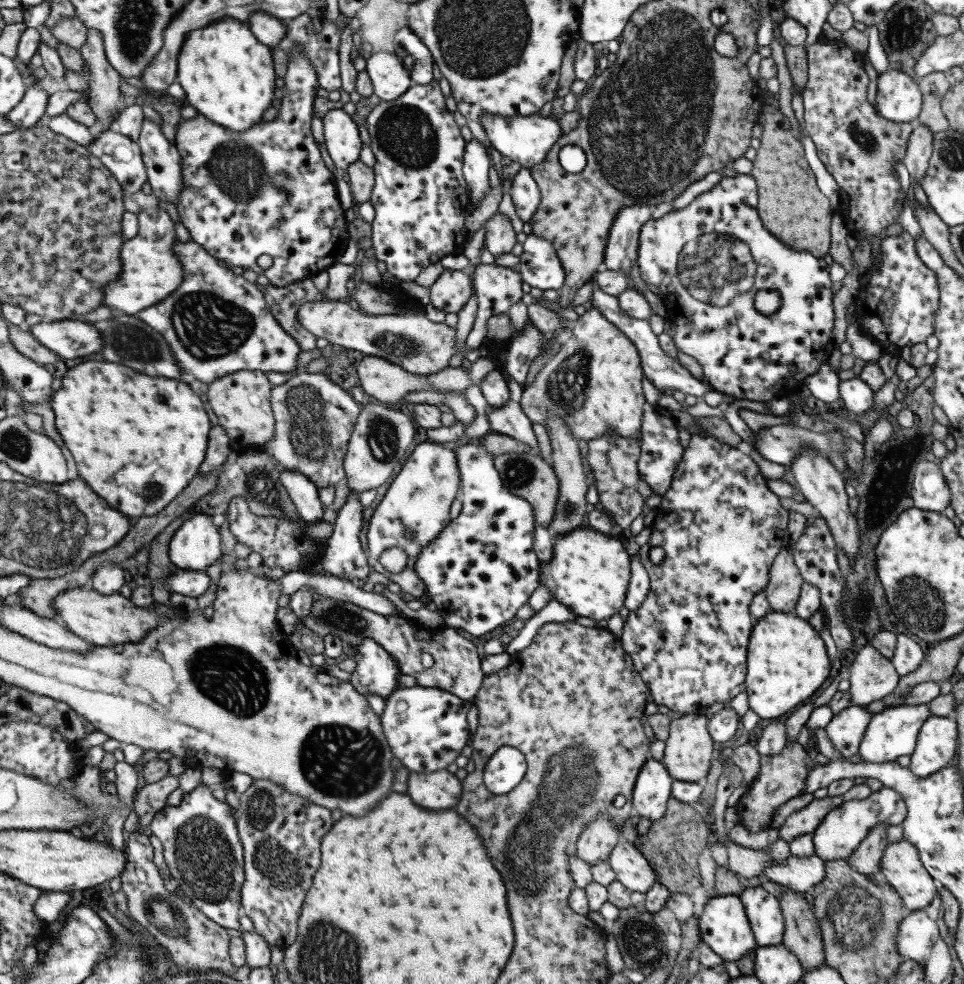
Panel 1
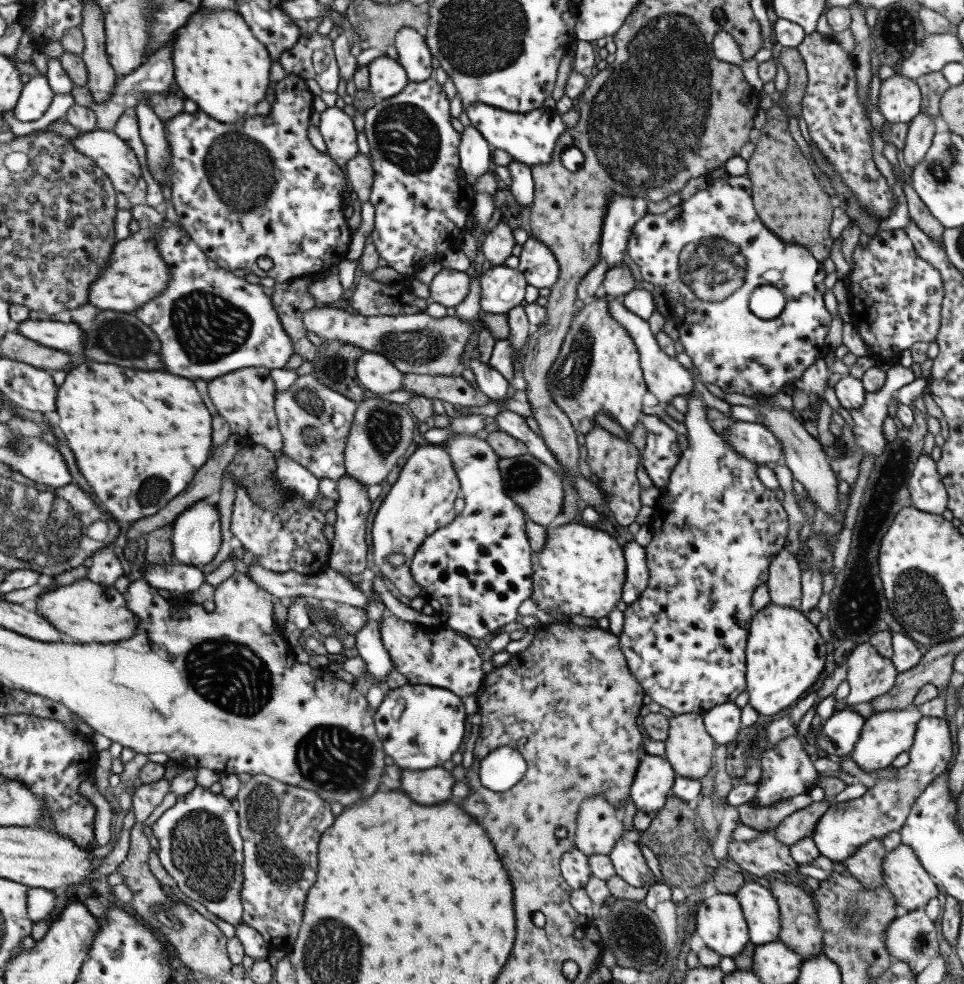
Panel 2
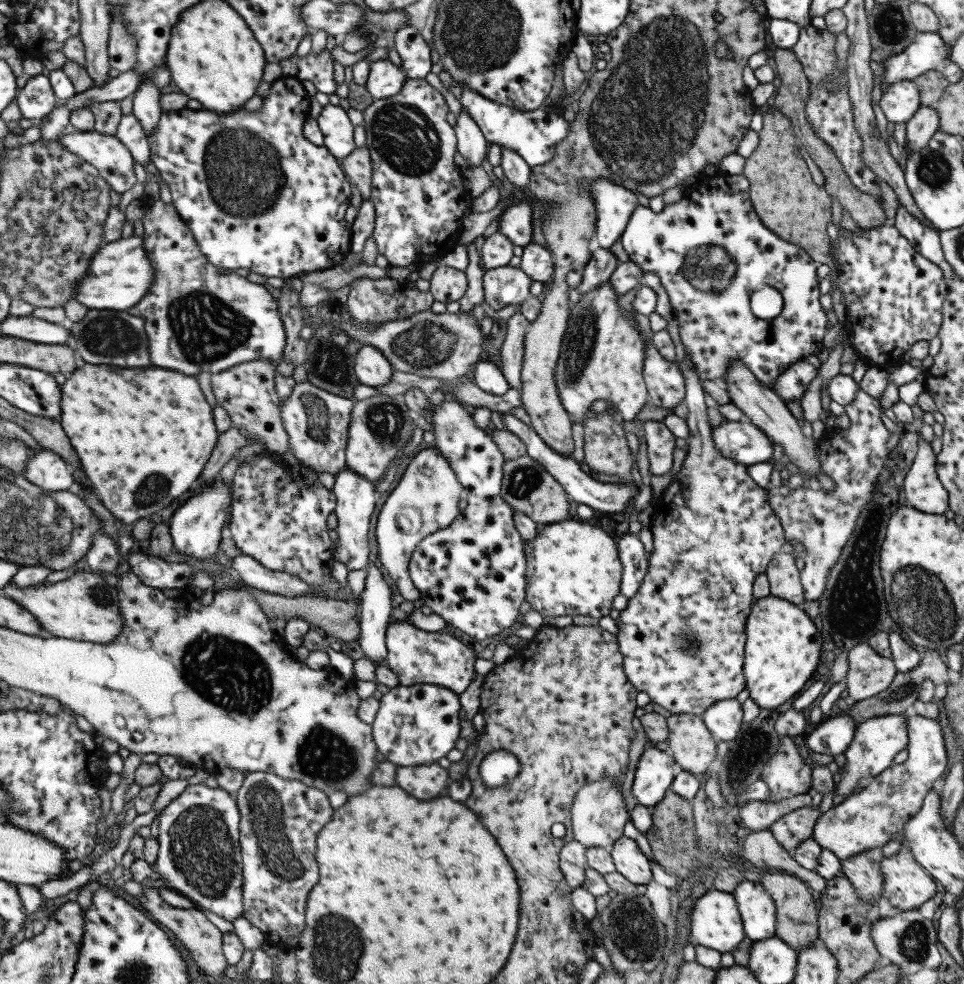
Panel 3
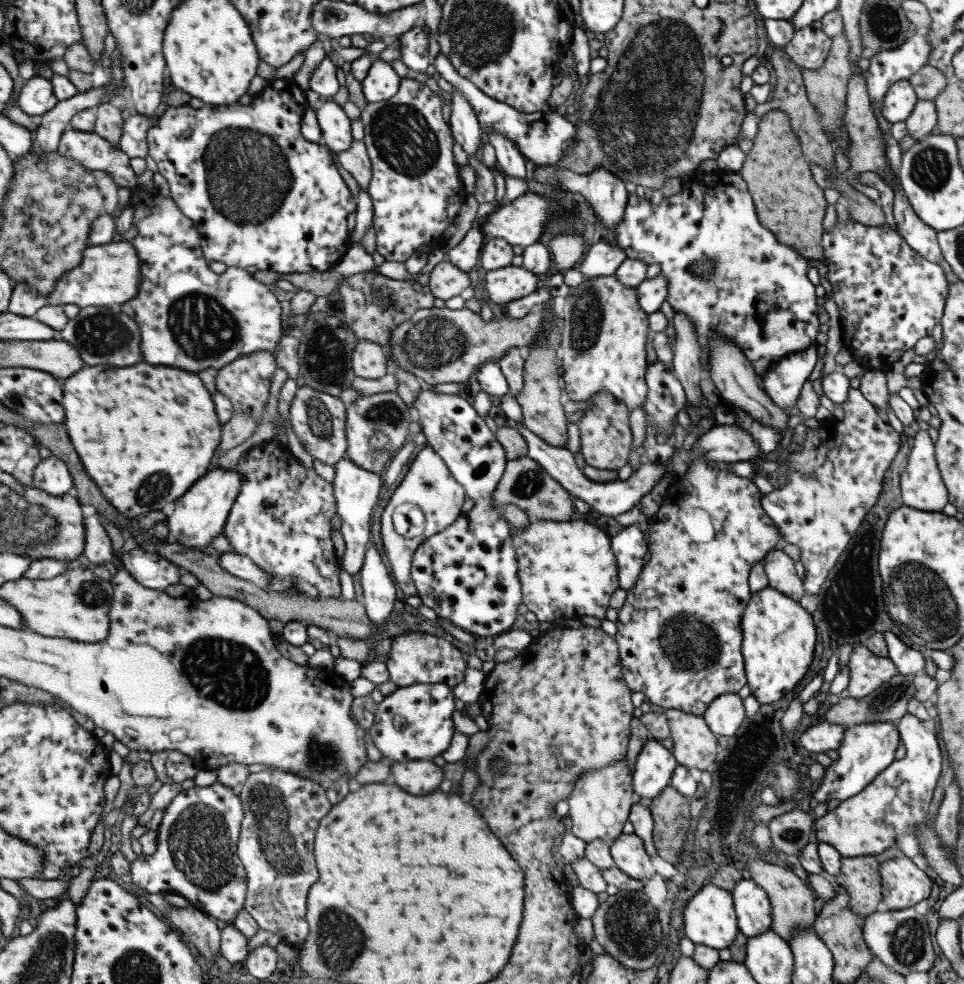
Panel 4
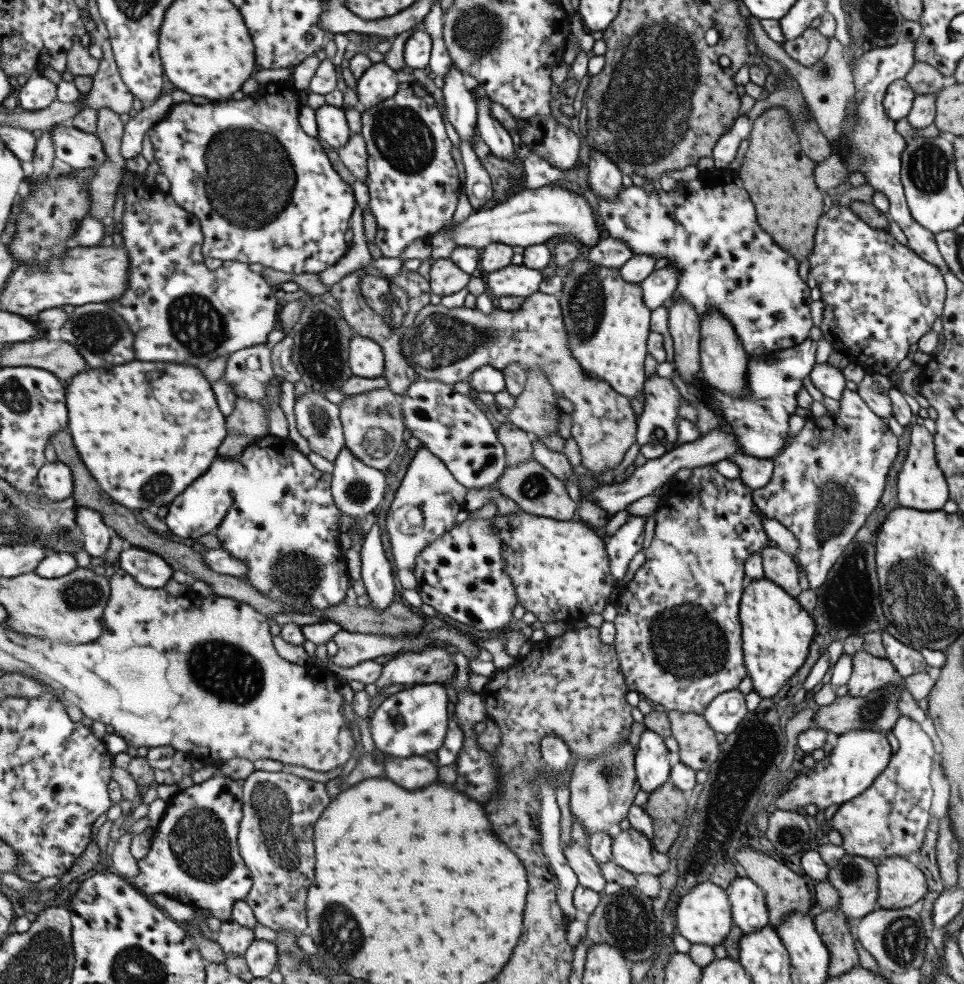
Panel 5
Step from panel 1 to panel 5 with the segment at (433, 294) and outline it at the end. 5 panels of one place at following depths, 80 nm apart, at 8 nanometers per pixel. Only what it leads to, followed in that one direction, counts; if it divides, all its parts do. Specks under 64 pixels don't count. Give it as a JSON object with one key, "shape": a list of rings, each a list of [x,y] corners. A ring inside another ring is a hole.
{"shape":[[[439,258],[431,263],[427,272],[430,292],[437,296],[449,296],[465,287],[470,275],[457,268],[449,258]]]}

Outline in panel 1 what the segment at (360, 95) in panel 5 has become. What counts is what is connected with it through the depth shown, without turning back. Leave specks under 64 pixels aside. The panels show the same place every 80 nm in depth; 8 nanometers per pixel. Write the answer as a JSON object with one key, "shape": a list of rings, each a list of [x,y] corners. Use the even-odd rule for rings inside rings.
{"shape":[[[371,52],[366,57],[364,72],[370,78],[373,94],[391,102],[403,95],[412,82],[401,59],[393,52]]]}

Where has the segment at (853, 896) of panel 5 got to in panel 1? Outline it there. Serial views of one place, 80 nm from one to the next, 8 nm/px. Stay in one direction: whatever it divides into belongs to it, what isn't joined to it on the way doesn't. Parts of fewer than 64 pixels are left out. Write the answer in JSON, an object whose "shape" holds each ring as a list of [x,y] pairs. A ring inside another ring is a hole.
{"shape":[[[876,824],[867,832],[867,836],[858,847],[846,858],[847,864],[859,874],[870,878],[877,877],[883,849],[888,845],[886,839],[887,826]]]}

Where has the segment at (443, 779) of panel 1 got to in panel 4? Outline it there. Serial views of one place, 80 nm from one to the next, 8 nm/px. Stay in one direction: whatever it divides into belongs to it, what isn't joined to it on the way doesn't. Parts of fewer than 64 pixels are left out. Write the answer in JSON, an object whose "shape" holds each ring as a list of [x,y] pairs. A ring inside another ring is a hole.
{"shape":[[[427,759],[392,761],[390,777],[397,786],[401,786],[405,792],[413,796],[423,796],[427,792],[433,792],[437,786],[446,787],[442,780],[441,767]]]}

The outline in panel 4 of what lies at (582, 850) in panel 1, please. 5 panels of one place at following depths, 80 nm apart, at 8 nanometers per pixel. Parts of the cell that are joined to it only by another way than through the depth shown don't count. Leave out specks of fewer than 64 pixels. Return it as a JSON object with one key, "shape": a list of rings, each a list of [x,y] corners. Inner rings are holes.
{"shape":[[[625,757],[605,767],[579,775],[566,798],[568,817],[571,819],[571,833],[584,843],[599,839],[609,846],[619,834],[622,834],[623,823],[628,820],[630,806],[635,802],[635,798],[632,776],[627,769]]]}

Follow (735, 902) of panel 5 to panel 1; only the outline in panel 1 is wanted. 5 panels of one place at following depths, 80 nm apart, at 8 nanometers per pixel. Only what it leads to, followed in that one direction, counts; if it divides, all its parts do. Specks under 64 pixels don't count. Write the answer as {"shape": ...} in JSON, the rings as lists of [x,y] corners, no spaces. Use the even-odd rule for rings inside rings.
{"shape":[[[757,881],[743,888],[737,897],[743,905],[756,946],[781,943],[784,922],[778,900],[762,889]]]}

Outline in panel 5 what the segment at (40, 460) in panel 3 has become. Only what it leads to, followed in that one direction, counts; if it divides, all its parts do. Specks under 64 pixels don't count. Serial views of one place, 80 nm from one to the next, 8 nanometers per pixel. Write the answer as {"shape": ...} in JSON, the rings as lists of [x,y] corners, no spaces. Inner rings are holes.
{"shape":[[[57,460],[48,462],[39,471],[39,482],[42,486],[43,495],[51,500],[65,500],[71,494],[71,486],[74,486],[74,480],[71,480],[70,468]]]}

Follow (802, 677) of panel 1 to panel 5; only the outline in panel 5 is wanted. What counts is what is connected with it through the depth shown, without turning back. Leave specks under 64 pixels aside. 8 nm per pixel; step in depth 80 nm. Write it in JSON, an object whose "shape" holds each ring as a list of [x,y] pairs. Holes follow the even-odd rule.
{"shape":[[[763,577],[744,584],[738,611],[746,673],[760,699],[773,698],[803,664],[816,627],[799,603],[773,582]]]}

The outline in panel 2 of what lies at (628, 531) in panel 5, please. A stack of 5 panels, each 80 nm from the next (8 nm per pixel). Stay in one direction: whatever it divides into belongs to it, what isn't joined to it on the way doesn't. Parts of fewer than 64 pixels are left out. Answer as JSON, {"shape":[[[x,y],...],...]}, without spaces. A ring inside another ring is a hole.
{"shape":[[[634,539],[622,547],[625,557],[625,584],[621,590],[620,600],[626,605],[633,603],[645,591],[648,570],[645,564],[644,548],[635,543]]]}

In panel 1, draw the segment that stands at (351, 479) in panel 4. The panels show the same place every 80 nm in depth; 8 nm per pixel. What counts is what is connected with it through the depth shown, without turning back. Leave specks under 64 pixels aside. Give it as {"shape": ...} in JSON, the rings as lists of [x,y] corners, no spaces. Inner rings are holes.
{"shape":[[[349,490],[346,501],[336,512],[335,522],[330,537],[325,540],[326,544],[320,557],[320,566],[327,574],[333,574],[337,578],[349,580],[349,582],[362,584],[369,575],[369,566],[366,562],[365,552],[359,543],[359,530],[361,530],[361,511],[364,507],[359,503],[358,494]]]}

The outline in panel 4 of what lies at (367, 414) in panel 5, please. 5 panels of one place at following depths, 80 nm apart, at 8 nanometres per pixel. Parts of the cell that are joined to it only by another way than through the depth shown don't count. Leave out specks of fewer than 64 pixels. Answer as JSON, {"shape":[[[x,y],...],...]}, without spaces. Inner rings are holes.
{"shape":[[[395,392],[361,395],[347,404],[344,424],[345,456],[363,470],[381,472],[408,440],[407,430],[411,426],[411,418],[407,408]]]}

